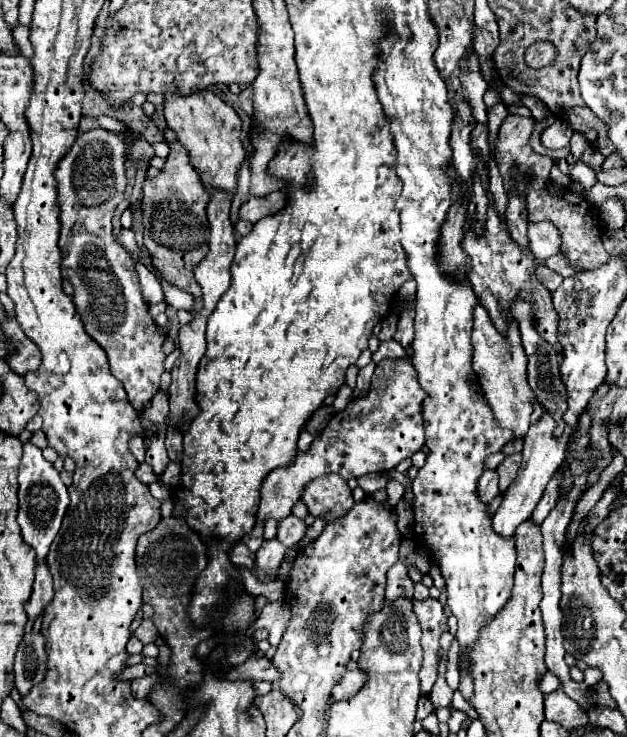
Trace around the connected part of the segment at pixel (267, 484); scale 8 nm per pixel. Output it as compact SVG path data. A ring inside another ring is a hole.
M409 357L407 359L381 359L375 367L367 395L353 399L343 411L335 413L331 417L331 421L327 423L327 427L321 431L321 435L315 437L311 447L307 451L297 451L297 457L291 465L273 469L267 475L267 479L263 481L263 487L261 487L261 505L259 505L259 511L257 511L257 521L267 521L267 519L281 521L287 515L291 515L291 509L301 499L303 487L315 477L321 477L325 473L339 473L343 479L351 479L351 477L357 479L357 477L363 477L363 475L369 475L369 473L391 471L403 459L409 459L415 451L419 451L425 445L423 399L427 399L427 393L419 387L415 367L413 367ZM275 485L281 485L281 489L273 491Z

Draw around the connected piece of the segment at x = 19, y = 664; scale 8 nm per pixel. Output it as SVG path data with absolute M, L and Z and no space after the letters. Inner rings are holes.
M31 633L23 637L17 657L15 657L15 687L25 695L33 685L41 683L45 677L45 639L41 633Z

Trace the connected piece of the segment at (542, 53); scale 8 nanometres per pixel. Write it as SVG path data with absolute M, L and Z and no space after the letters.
M539 41L533 43L531 47L527 47L525 51L525 63L533 69L541 69L547 67L555 61L555 47L551 47L551 43L547 41Z

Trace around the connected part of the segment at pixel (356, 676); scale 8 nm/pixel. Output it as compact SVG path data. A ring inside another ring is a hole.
M363 669L347 671L345 677L335 685L335 689L333 689L333 699L335 699L335 701L351 699L351 695L359 693L365 683L367 683L367 673L365 673Z

